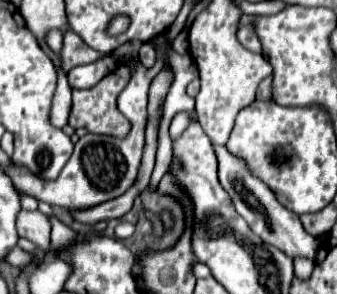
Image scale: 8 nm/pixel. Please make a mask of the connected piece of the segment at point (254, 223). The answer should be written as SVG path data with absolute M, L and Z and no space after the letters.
M214 145L214 151L218 160L218 178L222 188L230 194L234 206L236 206L236 212L248 222L248 226L266 242L266 244L272 244L276 246L278 250L282 250L286 256L290 256L292 260L294 258L306 258L306 260L312 260L316 262L316 254L318 254L318 248L320 248L320 240L310 236L298 214L290 212L288 208L284 208L276 196L270 192L270 188L262 182L262 180L256 180L256 176L250 176L250 172L244 168L244 162L236 160L236 156L232 156L226 146Z

